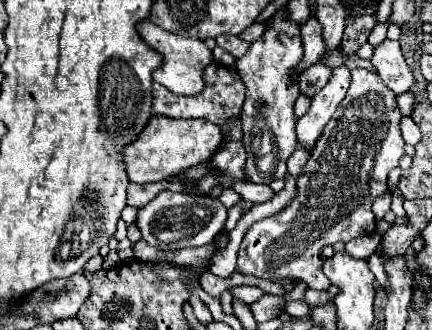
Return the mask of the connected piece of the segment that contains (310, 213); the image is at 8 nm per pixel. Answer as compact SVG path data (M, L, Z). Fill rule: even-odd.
M353 69L351 75L351 87L341 101L339 111L333 113L305 165L305 173L297 179L297 197L275 217L263 219L249 227L237 253L235 273L253 275L269 281L309 281L309 285L317 285L317 289L329 289L331 283L321 271L323 263L327 261L327 257L323 257L323 249L327 245L335 245L337 241L347 243L361 235L375 233L375 215L371 211L371 205L379 195L389 191L387 175L405 155L405 141L399 129L403 115L395 101L397 95L391 93L387 85L383 85L377 73L369 69Z

